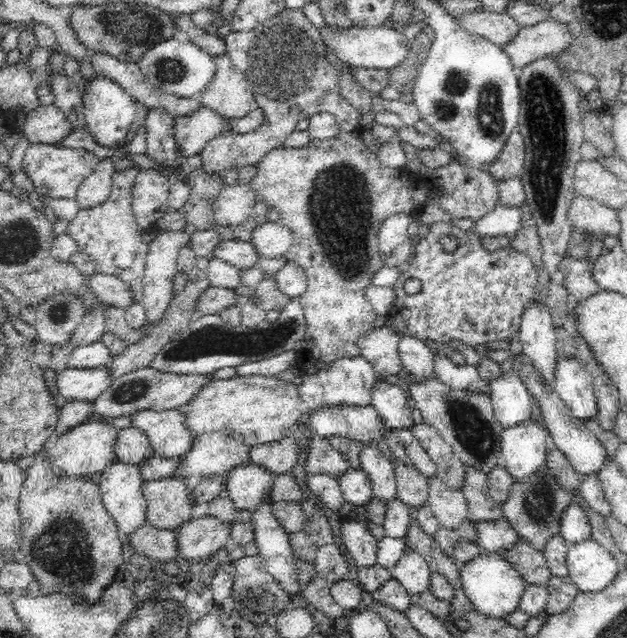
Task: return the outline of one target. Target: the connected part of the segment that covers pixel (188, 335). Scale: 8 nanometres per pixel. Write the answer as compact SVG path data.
M289 298L277 320L264 321L256 329L239 324L229 326L218 313L200 314L190 320L189 326L178 331L154 357L151 367L162 373L176 375L213 374L222 367L237 367L250 361L261 361L281 353L295 350L305 336L307 323L299 298Z

